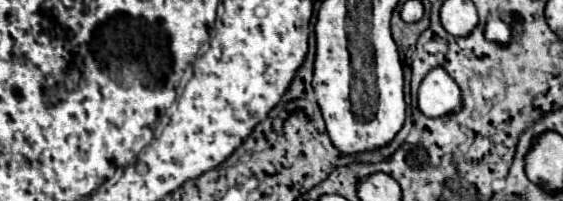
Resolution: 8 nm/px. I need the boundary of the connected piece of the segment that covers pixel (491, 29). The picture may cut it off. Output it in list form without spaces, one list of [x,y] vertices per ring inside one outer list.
[[[489,20],[485,26],[485,36],[487,36],[487,40],[505,44],[511,36],[511,30],[509,30],[509,26],[505,26],[503,20]]]

